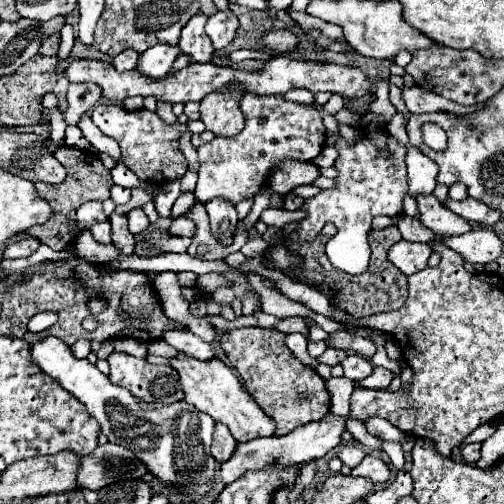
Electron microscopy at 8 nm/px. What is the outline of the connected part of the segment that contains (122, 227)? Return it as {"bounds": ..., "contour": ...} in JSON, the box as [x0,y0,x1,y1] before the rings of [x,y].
{"bounds":[110,213,136,255],"contour":[[[114,213],[114,215],[110,217],[110,223],[112,223],[112,243],[116,245],[116,249],[120,251],[120,255],[130,255],[130,253],[134,253],[136,239],[134,239],[134,235],[128,231],[128,227],[126,227],[126,217]]]}

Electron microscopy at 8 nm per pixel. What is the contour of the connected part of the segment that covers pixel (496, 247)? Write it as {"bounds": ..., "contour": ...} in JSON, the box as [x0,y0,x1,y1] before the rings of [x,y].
{"bounds":[446,229,502,265],"contour":[[[472,229],[460,237],[448,237],[446,243],[470,263],[486,265],[502,257],[502,241],[494,231],[488,229]]]}

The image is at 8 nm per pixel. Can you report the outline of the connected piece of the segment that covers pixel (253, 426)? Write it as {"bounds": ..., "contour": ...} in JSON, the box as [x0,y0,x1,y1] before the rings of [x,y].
{"bounds":[168,353,274,441],"contour":[[[178,353],[168,361],[180,373],[180,385],[186,395],[184,401],[194,405],[198,411],[208,413],[214,421],[224,423],[236,441],[250,441],[256,437],[274,435],[274,421],[262,413],[260,405],[252,399],[252,395],[246,389],[242,389],[242,383],[232,373],[232,369],[224,365],[218,357],[200,361],[184,353]]]}

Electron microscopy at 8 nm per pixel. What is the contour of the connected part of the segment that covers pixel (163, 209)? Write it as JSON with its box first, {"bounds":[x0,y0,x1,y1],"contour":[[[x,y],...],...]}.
{"bounds":[154,177,180,217],"contour":[[[180,177],[178,179],[172,179],[172,181],[166,181],[166,183],[162,183],[160,185],[160,189],[158,189],[158,195],[156,195],[156,199],[154,199],[154,205],[156,205],[156,211],[158,211],[158,215],[160,217],[170,217],[170,209],[172,209],[172,205],[174,205],[174,201],[178,199],[178,195],[180,195]]]}

